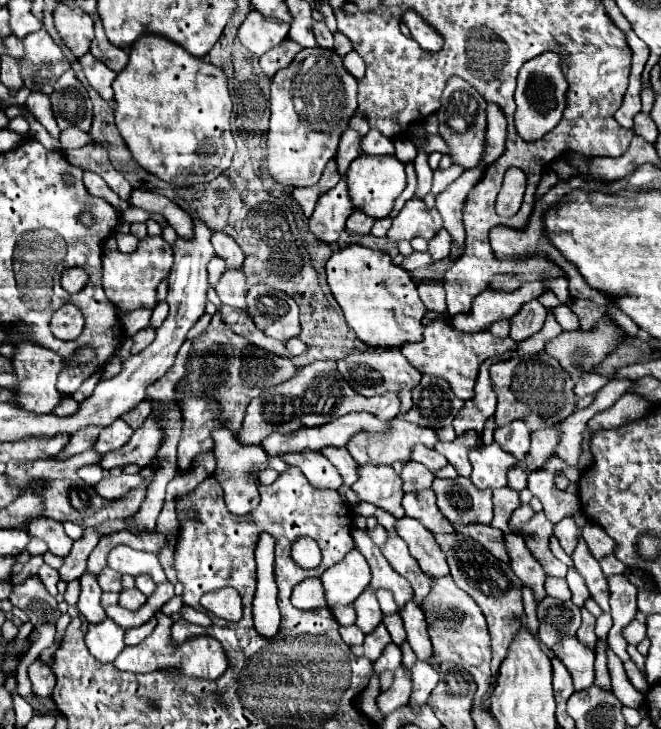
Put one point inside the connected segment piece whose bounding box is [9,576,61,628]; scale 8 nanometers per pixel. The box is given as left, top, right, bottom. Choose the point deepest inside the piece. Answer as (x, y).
(32, 597)

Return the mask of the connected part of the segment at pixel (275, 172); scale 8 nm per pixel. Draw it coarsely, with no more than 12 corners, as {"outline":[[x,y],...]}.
{"outline":[[335,50],[271,78],[269,174],[313,186],[357,110]]}

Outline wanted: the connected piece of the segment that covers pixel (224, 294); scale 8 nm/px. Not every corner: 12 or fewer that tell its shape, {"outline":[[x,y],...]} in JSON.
{"outline":[[231,268],[215,287],[223,304],[245,308],[243,268]]}

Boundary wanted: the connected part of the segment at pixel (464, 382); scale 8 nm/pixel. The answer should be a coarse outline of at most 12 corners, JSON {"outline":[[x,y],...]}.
{"outline":[[443,320],[401,354],[421,374],[473,398],[479,366],[517,352],[513,338],[467,334]]}

